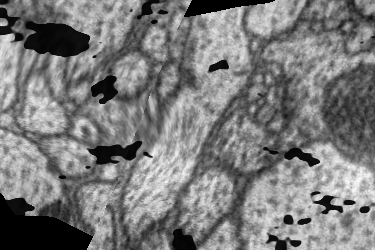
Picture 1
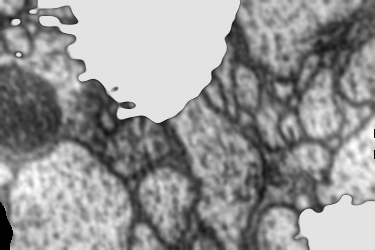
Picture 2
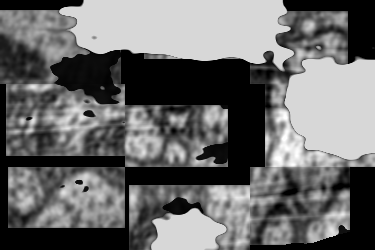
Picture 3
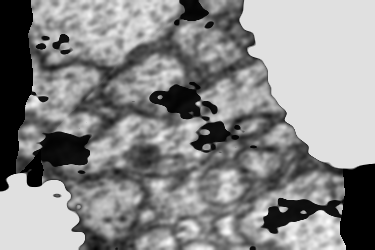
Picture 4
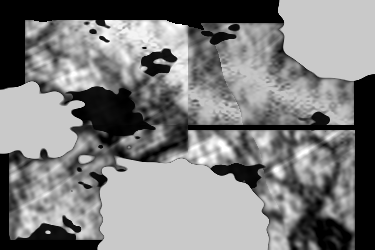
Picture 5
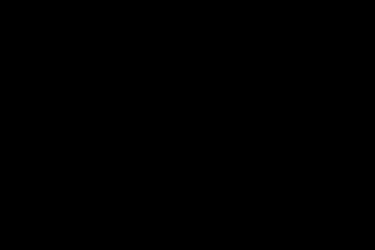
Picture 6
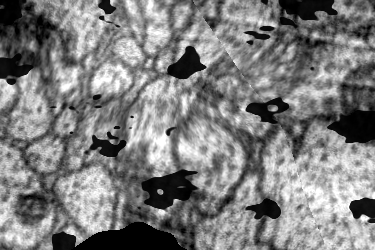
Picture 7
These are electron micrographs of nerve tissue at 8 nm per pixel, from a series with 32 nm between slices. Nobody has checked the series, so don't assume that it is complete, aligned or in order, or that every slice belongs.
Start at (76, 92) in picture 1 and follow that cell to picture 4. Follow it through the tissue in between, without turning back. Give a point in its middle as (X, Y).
(226, 227)

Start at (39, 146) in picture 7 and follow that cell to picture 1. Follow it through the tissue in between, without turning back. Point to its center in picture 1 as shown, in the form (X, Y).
(69, 155)

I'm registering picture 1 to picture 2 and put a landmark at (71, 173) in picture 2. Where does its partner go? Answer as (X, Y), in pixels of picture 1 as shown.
(318, 174)

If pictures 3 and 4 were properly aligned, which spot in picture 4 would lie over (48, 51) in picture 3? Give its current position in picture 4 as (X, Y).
(290, 243)

